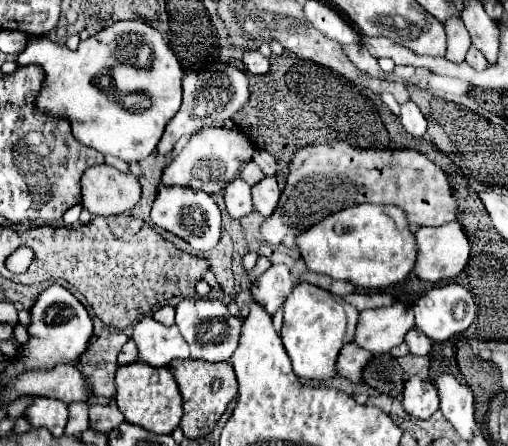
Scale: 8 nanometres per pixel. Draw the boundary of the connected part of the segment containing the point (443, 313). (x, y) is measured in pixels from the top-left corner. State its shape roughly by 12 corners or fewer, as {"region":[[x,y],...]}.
{"region":[[462,285],[434,287],[414,305],[416,329],[442,343],[464,333],[476,305]]}

